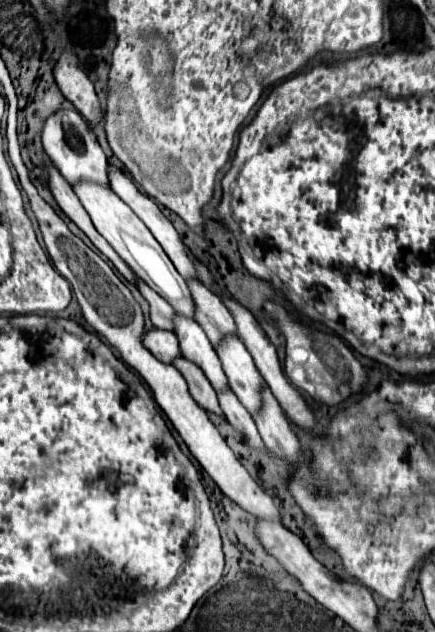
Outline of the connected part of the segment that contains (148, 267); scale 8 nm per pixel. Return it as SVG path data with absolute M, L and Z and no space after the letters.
M80 183L74 187L74 193L78 195L80 203L84 205L84 209L88 211L96 231L112 245L112 249L126 261L126 265L140 275L140 279L152 287L158 295L162 295L176 313L188 317L188 319L196 319L194 315L194 299L192 293L186 285L184 279L180 279L180 275L176 275L176 271L172 271L172 263L168 263L168 255L164 255L164 249L160 247L160 243L156 243L156 239L152 239L152 233L148 231L148 227L144 227L144 223L140 223L140 219L136 219L136 215L132 215L132 209L122 203L122 199L116 199L116 193L112 193L110 189L104 191L100 187L94 187L94 183Z

